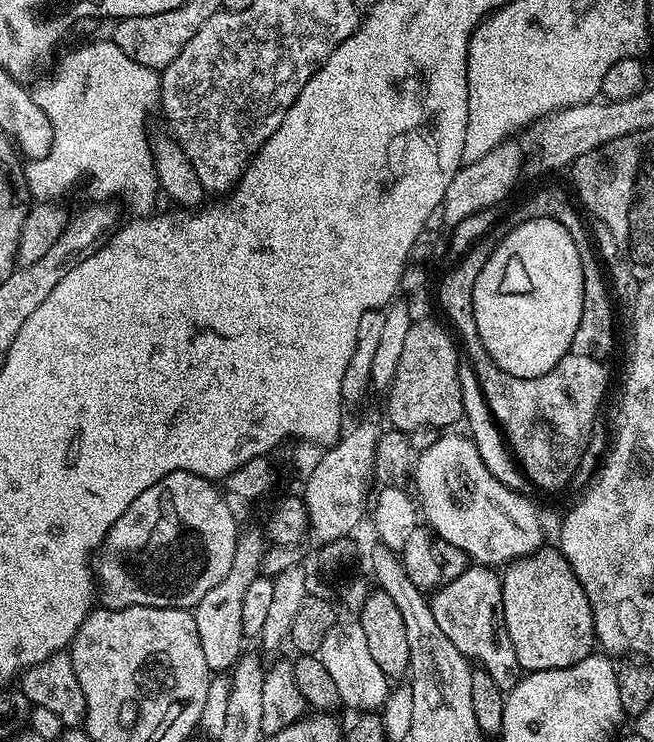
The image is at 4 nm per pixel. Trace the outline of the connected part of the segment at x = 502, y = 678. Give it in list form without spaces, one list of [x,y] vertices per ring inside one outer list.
[[[469,566],[454,582],[450,582],[445,588],[437,588],[431,593],[430,605],[434,619],[442,628],[446,638],[470,661],[477,665],[480,663],[497,689],[508,690],[515,683],[516,673],[514,674],[511,663],[508,665],[500,661],[500,648],[496,645],[496,640],[492,637],[483,614],[480,613],[480,608],[484,612],[494,612],[494,614],[500,612],[503,600],[501,581],[501,577],[487,567]]]

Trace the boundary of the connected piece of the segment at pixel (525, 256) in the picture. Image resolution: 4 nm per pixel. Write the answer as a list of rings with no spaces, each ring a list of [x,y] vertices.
[[[536,214],[533,220],[524,220],[517,228],[512,228],[493,247],[488,256],[486,266],[482,266],[482,274],[478,274],[478,282],[474,282],[474,322],[478,322],[478,338],[482,338],[482,346],[506,370],[506,374],[512,374],[516,378],[538,378],[538,374],[546,374],[546,370],[554,370],[556,361],[561,360],[567,352],[573,351],[578,322],[582,318],[582,298],[584,297],[584,279],[582,278],[582,262],[578,254],[578,248],[574,238],[562,226],[562,222],[556,220],[552,214]]]

